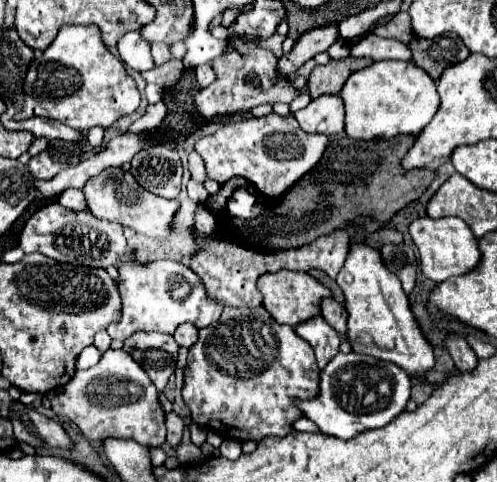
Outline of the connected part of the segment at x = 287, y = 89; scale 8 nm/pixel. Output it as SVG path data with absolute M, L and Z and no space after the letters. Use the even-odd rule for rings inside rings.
M247 40L229 42L225 54L213 60L211 66L217 74L217 80L195 96L195 106L199 114L205 116L207 120L231 112L247 112L257 104L275 104L275 102L289 104L301 92L307 92L307 88L297 90L289 78L283 78L277 72L277 58L273 56L273 52L265 50L263 46L251 44Z

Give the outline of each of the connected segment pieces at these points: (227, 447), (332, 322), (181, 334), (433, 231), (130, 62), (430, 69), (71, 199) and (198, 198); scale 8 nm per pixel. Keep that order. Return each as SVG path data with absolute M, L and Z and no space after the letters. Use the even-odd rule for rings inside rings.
M223 440L223 444L221 444L221 454L223 454L227 460L237 460L237 458L241 456L241 442Z
M325 298L321 302L321 310L323 310L323 318L329 322L329 326L333 326L339 334L347 332L347 310L341 304Z
M181 324L175 330L175 340L183 348L191 348L197 342L197 328L193 324Z
M423 216L423 218L417 218L409 224L409 234L419 250L423 274L437 284L475 270L479 260L481 260L479 242L471 234L471 228L461 218L431 220L429 216Z
M139 32L125 34L117 42L117 48L119 48L121 60L129 68L133 68L137 72L145 72L145 70L151 70L155 66L153 58L151 58L151 44L149 42L143 42L143 38L141 38Z
M447 32L443 36L421 40L417 36L411 38L409 48L413 52L413 62L423 68L435 82L447 66L463 62L471 52L463 44L463 40L455 32Z
M65 190L59 196L59 204L69 210L87 210L87 200L83 198L83 190Z
M189 180L189 182L187 182L187 192L189 192L189 198L191 198L193 202L197 202L197 204L203 204L203 202L209 198L207 190L203 188L203 184L199 184L199 182L195 182L195 180Z

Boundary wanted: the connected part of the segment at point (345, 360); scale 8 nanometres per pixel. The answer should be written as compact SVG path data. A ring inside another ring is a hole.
M337 354L323 370L319 382L319 394L313 400L295 400L301 414L317 424L323 434L331 434L343 440L357 436L369 428L387 426L395 416L405 410L411 394L411 380L405 370L399 370L393 362L383 362L365 354Z

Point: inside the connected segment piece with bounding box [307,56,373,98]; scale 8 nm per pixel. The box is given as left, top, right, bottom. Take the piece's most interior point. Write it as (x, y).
(329, 79)

